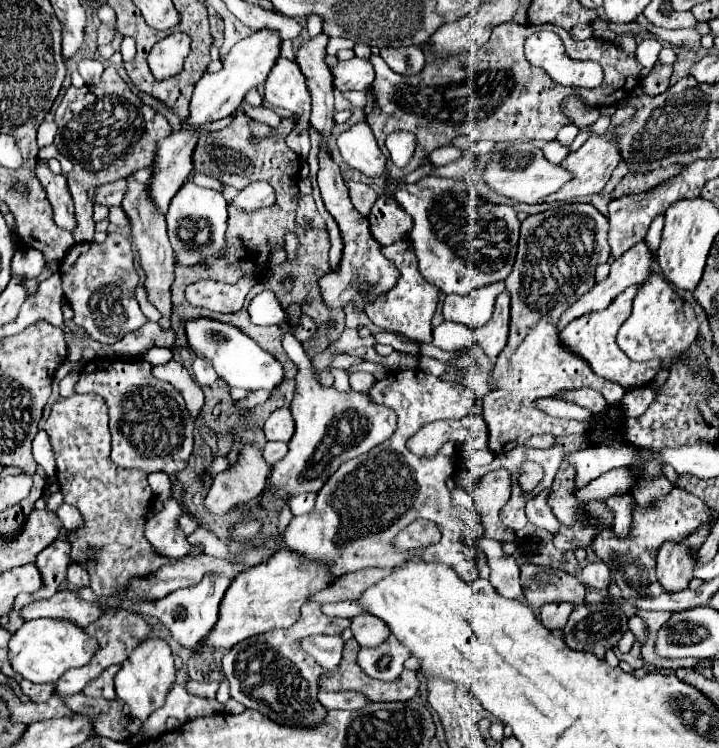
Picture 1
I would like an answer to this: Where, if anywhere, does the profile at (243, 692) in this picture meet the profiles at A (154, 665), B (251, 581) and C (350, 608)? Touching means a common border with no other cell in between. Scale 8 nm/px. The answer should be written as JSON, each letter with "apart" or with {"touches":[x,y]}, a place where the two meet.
{"A":"apart","B":{"touches":[271,630]},"C":{"touches":[332,616]}}

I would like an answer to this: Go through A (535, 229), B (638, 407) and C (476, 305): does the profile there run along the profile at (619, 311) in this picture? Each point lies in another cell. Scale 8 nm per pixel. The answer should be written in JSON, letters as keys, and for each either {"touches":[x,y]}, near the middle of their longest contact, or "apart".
{"A":{"touches":[588,364]},"B":{"touches":[636,388]},"C":"apart"}

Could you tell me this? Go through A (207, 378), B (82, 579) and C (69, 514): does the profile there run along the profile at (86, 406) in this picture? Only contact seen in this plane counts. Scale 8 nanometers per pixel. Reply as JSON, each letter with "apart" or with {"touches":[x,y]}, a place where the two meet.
{"A":"apart","B":{"touches":[85,569]},"C":{"touches":[78,512]}}

